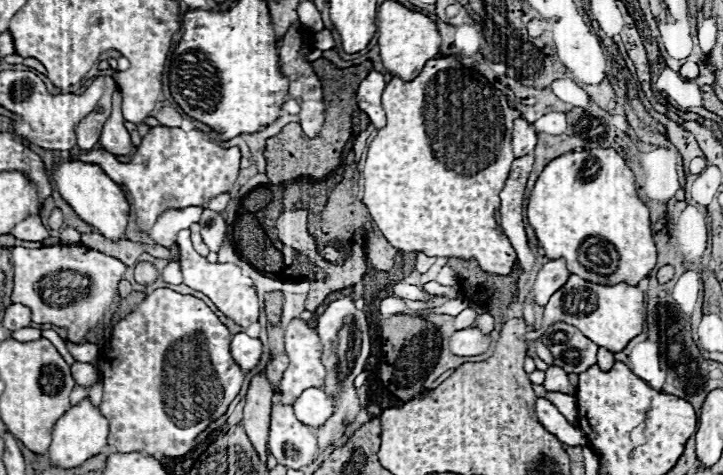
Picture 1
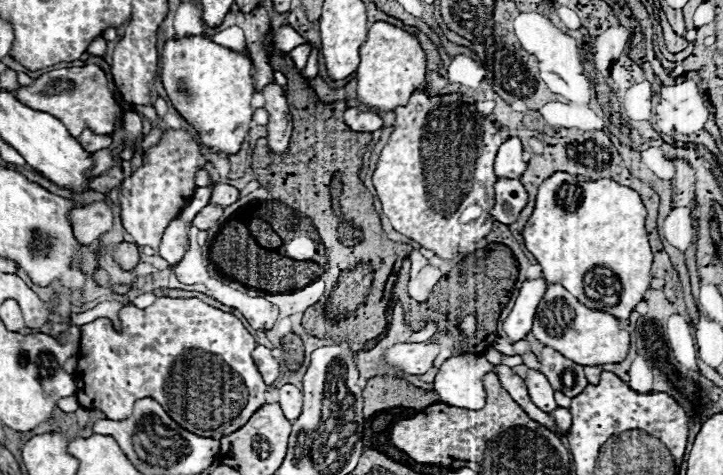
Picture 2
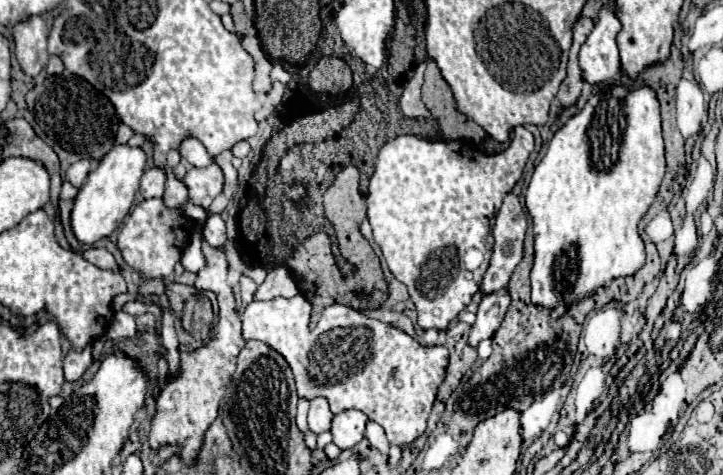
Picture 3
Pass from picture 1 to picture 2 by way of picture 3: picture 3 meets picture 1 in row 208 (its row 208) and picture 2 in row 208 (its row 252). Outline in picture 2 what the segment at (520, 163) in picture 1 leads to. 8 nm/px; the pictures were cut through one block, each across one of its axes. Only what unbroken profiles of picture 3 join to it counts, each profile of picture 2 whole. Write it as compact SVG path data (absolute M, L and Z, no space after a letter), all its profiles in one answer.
M498 180L494 184L494 208L490 214L502 224L514 224L522 208L526 206L526 190L520 180Z

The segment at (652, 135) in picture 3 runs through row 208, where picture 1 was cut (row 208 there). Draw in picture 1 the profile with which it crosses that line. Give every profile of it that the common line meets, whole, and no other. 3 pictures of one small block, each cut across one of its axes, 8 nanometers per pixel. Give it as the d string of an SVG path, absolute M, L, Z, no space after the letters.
M582 150L568 152L554 158L538 176L536 186L528 200L528 222L536 230L536 238L546 252L548 260L564 258L568 272L582 280L612 286L620 282L638 284L646 278L656 264L656 246L652 242L650 212L642 204L634 188L634 174L624 158L614 150Z

